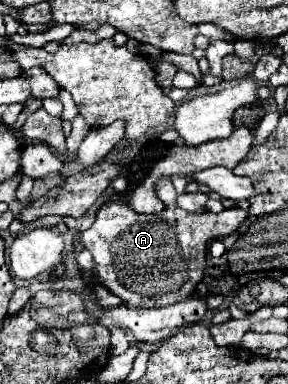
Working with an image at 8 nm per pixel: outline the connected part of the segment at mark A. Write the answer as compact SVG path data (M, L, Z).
M170 179L156 183L156 195L166 205L158 217L140 215L124 203L110 203L100 207L94 225L82 231L82 243L94 255L100 283L124 299L128 307L162 307L190 297L202 281L210 243L234 233L246 219L246 211L240 207L224 209L218 215L212 211L188 213L180 209Z

